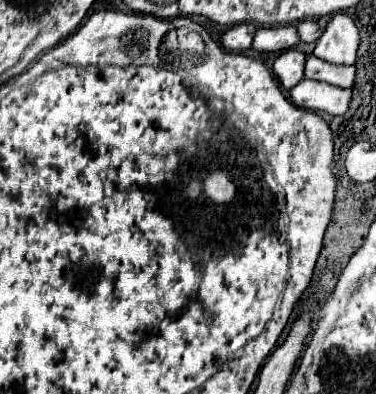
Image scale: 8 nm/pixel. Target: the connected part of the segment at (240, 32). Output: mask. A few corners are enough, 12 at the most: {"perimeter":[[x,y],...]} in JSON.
{"perimeter":[[235,25],[223,33],[227,51],[245,51],[253,43],[255,25]]}

